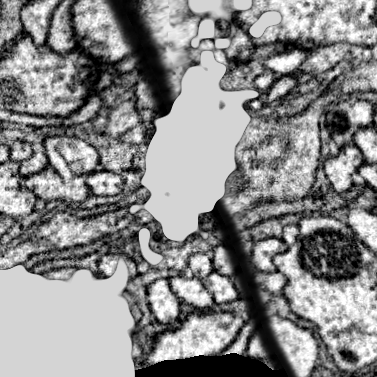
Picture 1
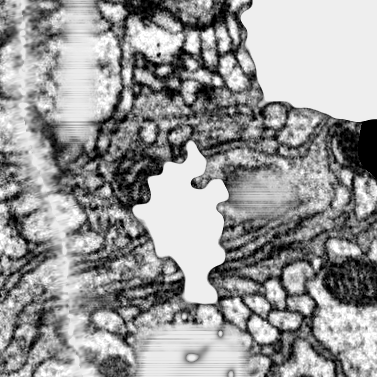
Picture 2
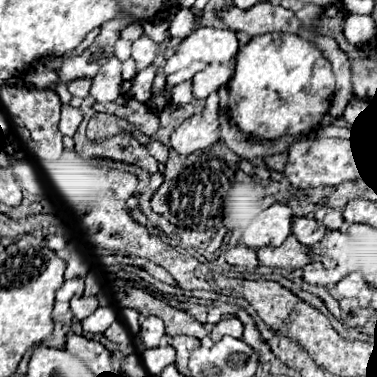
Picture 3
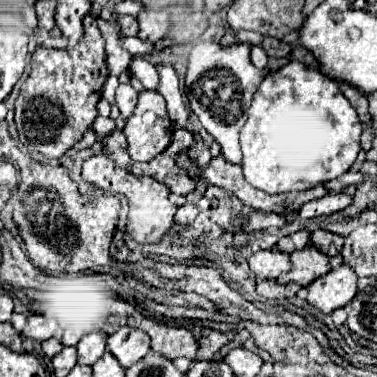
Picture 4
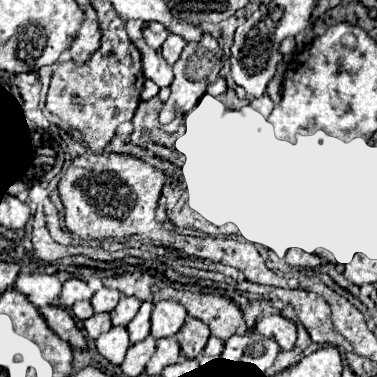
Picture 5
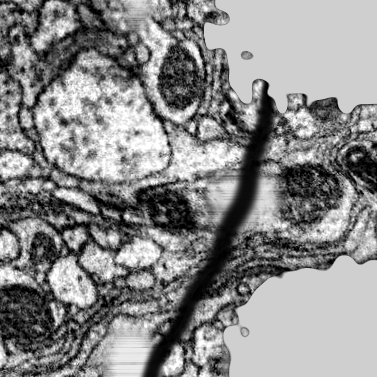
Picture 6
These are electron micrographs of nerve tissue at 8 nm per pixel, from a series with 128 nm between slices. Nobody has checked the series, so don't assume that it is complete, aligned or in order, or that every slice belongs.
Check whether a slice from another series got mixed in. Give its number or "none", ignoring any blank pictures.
none

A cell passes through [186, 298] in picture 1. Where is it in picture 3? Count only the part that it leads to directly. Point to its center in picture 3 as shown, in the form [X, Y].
[155, 361]

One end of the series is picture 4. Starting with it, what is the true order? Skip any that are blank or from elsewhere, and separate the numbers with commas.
4, 6, 5, 3, 2, 1

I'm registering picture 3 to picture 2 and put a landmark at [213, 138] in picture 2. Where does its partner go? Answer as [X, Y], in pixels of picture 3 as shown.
[127, 140]

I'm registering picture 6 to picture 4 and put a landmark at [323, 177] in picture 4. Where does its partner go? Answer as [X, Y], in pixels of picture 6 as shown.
[76, 175]

